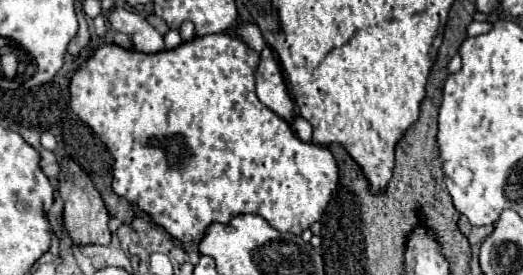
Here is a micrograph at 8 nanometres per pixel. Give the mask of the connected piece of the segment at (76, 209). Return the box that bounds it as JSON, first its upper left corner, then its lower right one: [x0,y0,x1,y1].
[59,159,111,245]

